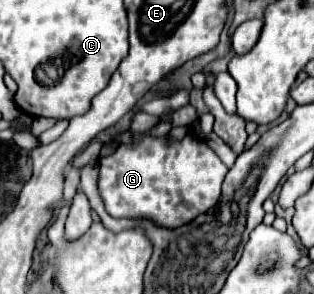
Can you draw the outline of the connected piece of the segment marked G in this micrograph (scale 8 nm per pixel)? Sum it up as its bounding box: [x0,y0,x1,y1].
[98,135,228,229]

